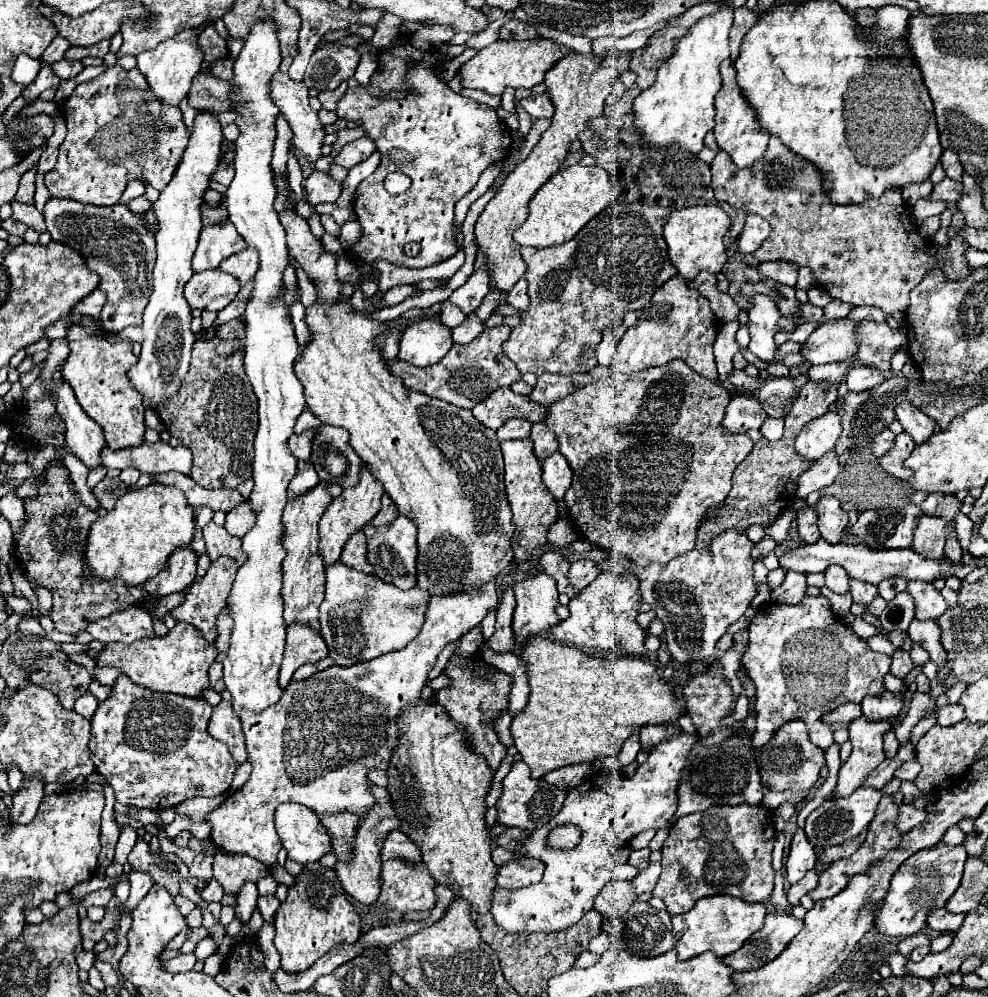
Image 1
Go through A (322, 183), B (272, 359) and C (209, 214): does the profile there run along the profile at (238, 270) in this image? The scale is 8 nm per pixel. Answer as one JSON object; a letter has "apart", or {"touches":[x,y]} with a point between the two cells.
{"A":"apart","B":{"touches":[258,259]},"C":"apart"}

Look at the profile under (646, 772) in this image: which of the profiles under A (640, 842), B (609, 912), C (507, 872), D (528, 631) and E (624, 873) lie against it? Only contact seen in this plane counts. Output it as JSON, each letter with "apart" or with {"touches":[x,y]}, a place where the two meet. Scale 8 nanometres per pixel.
{"A":{"touches":[642,832]},"B":{"touches":[599,892]},"C":{"touches":[532,884]},"D":"apart","E":{"touches":[613,869]}}

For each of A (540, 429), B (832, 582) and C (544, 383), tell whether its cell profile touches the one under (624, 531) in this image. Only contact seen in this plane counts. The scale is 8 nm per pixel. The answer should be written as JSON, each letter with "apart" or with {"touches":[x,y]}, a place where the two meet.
{"A":{"touches":[553,432]},"B":"apart","C":{"touches":[561,398]}}

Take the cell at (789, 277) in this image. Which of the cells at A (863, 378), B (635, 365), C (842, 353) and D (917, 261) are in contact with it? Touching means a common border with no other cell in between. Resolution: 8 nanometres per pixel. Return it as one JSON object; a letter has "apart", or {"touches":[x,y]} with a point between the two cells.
{"A":"apart","B":"apart","C":"apart","D":{"touches":[781,259]}}

